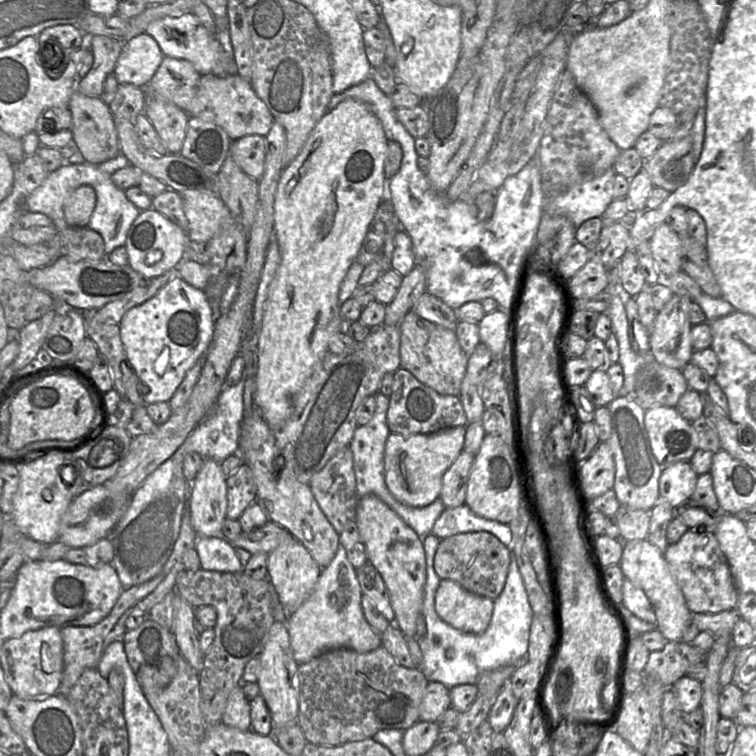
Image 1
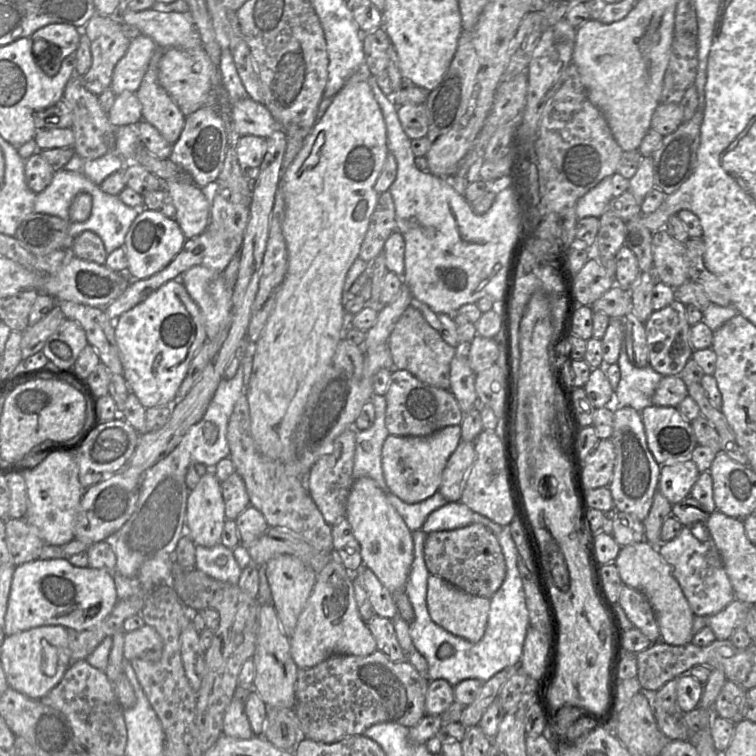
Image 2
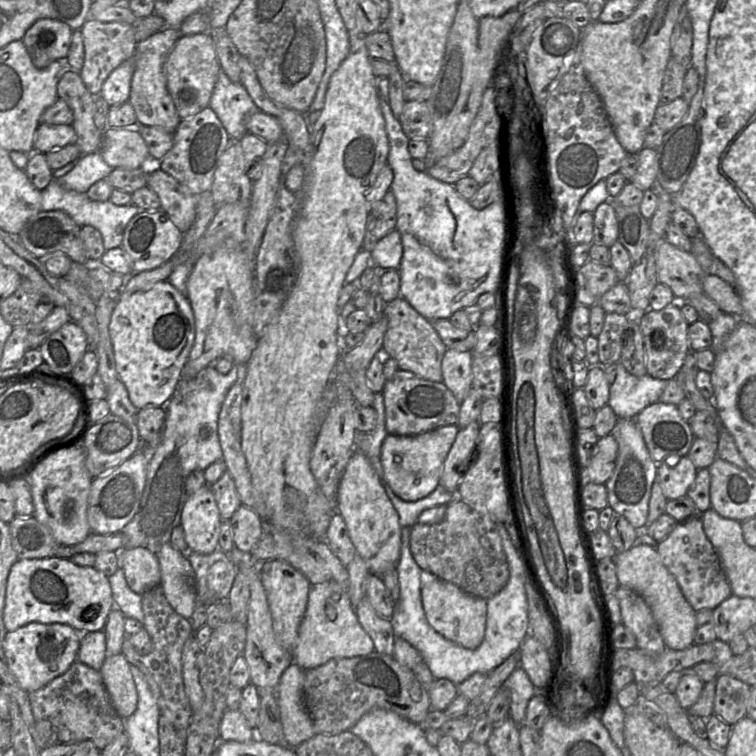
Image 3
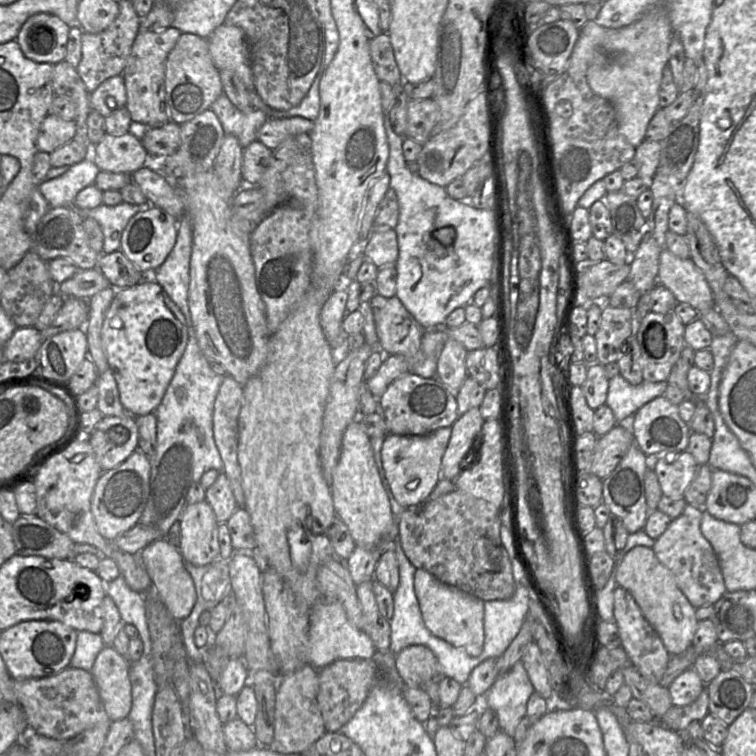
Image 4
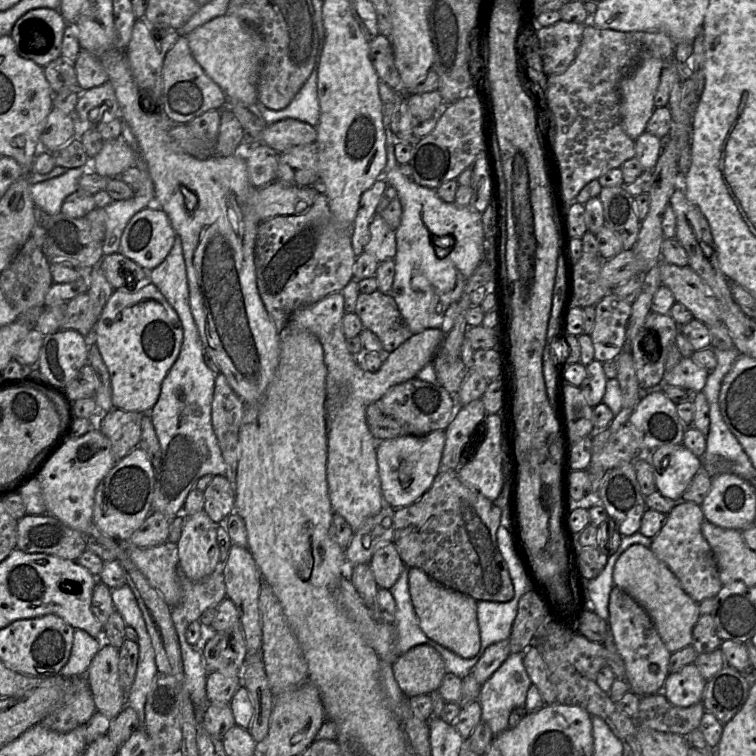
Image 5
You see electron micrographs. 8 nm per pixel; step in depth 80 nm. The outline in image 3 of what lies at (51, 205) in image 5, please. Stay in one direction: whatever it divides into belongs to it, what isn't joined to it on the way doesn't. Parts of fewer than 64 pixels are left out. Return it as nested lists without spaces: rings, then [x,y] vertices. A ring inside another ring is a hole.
[[[99,152],[82,155],[74,168],[57,179],[67,190],[85,193],[93,184],[105,179],[113,170]]]

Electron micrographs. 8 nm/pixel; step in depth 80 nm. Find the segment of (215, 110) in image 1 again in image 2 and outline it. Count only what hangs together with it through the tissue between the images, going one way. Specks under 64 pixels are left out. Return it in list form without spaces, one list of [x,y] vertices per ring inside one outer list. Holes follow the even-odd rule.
[[[250,97],[231,103],[231,118],[234,130],[241,135],[256,135],[267,138],[280,128],[264,104]]]

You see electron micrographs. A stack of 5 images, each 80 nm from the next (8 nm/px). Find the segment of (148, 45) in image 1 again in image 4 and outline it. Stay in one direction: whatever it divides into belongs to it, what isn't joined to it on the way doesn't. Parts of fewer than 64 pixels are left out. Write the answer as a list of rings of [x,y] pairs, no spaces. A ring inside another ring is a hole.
[[[122,75],[106,79],[93,92],[89,93],[91,109],[108,117],[115,109],[126,105],[126,90]]]

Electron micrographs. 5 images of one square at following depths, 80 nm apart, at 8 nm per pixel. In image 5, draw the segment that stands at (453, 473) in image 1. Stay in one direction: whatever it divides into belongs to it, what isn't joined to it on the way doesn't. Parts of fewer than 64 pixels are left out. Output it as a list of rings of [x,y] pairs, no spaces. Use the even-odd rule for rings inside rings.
[[[482,399],[459,406],[453,419],[444,430],[445,444],[440,461],[441,470],[458,470],[463,447],[466,444],[463,450],[465,454],[475,442],[475,434],[486,415]]]

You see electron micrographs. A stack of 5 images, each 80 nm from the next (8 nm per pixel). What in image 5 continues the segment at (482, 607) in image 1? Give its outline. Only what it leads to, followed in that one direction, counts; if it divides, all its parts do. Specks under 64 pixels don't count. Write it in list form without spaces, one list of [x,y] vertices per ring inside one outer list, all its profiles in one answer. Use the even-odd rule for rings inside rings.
[[[418,568],[408,569],[408,586],[418,624],[423,633],[462,658],[474,657],[480,649],[477,600],[444,587]]]

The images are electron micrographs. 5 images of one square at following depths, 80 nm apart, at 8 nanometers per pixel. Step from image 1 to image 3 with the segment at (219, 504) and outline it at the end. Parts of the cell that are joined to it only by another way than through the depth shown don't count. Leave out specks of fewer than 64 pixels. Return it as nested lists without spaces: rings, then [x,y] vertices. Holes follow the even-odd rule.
[[[209,485],[188,496],[181,514],[181,526],[188,548],[203,555],[218,549],[222,519]]]

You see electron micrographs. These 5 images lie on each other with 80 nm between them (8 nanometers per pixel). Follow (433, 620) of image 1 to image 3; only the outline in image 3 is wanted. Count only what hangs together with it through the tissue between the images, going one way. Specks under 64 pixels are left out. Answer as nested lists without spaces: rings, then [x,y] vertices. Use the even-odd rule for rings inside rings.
[[[497,523],[497,531],[506,554],[510,577],[506,586],[499,593],[487,599],[485,637],[477,649],[470,650],[447,640],[429,624],[421,597],[420,575],[422,569],[417,565],[410,551],[410,528],[402,528],[400,557],[397,563],[400,597],[394,603],[394,612],[390,622],[394,636],[406,640],[418,650],[435,679],[446,678],[458,686],[474,673],[489,674],[510,655],[518,652],[521,644],[529,635],[525,568],[519,557],[518,549],[513,545],[508,531],[502,523]]]

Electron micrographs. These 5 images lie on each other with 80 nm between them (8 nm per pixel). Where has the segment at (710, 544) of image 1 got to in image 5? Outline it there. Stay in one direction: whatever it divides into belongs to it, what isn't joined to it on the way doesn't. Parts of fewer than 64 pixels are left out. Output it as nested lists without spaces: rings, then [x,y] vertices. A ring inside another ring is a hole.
[[[681,499],[667,514],[663,527],[650,546],[655,557],[669,568],[685,593],[696,603],[714,598],[723,586],[713,551],[701,532],[703,521],[701,506]]]

